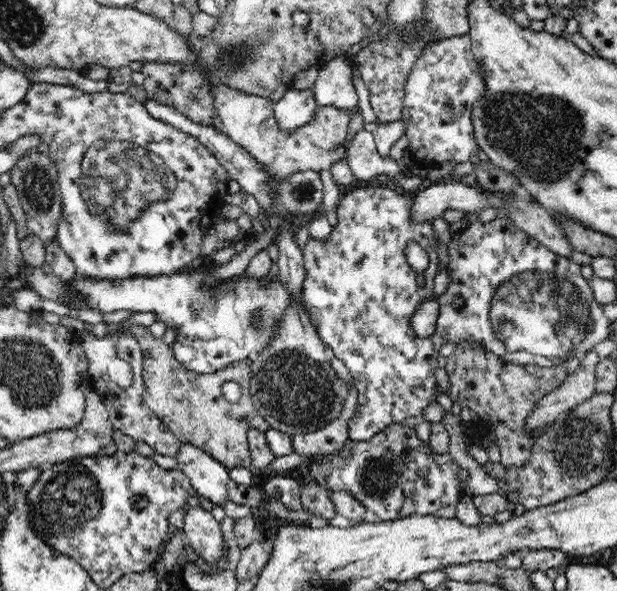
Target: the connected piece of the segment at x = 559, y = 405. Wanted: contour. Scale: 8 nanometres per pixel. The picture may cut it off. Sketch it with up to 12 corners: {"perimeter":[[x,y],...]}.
{"perimeter":[[586,353],[561,385],[535,403],[527,435],[595,394],[601,357]]}

